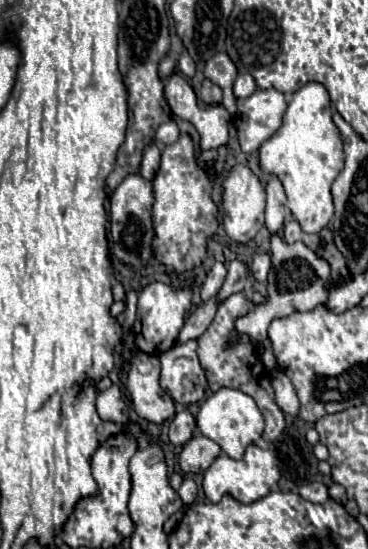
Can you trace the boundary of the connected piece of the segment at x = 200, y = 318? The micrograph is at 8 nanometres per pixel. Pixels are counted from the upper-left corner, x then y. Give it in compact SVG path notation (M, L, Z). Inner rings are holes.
M209 300L209 302L203 302L187 320L185 320L185 326L181 328L179 332L179 338L177 338L177 344L185 344L189 340L197 340L211 324L213 316L215 316L215 308L217 308L217 300Z

